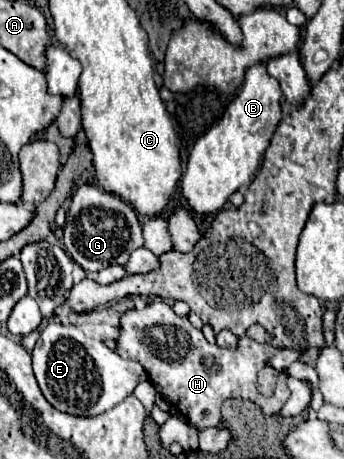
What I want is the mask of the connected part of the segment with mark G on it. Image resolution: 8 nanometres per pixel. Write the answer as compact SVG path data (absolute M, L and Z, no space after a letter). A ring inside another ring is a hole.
M84 184L74 192L66 214L64 246L84 270L100 272L110 264L126 264L130 254L142 244L142 228L130 204L90 184Z

